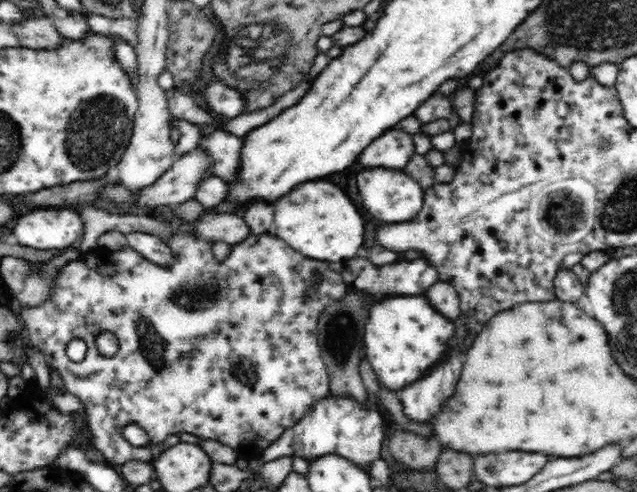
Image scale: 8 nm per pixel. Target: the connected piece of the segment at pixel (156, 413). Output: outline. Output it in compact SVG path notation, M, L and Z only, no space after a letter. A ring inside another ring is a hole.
M172 219L166 224L170 226L170 235L160 238L168 244L168 248L174 254L172 263L166 264L167 267L146 259L138 252L120 253L120 255L116 253L116 263L122 269L112 269L112 265L114 265L112 261L100 261L96 265L96 273L90 271L90 277L80 277L80 261L70 261L65 265L64 271L57 275L55 286L51 291L51 298L36 306L36 309L24 309L19 317L24 321L24 327L30 334L31 345L43 354L48 366L56 368L58 380L67 393L75 395L82 403L87 425L92 433L94 447L102 452L105 460L112 467L122 467L132 460L146 463L152 461L152 454L150 454L148 446L134 447L124 437L123 427L130 424L144 428L144 431L150 436L151 443L162 443L168 436L174 434L191 433L198 438L214 439L214 441L227 445L233 450L238 447L250 447L252 451L257 451L260 455L284 431L303 418L318 400L329 395L329 377L321 355L317 327L321 313L332 302L343 298L344 289L348 284L340 273L330 269L327 261L305 257L304 254L294 251L293 247L288 247L288 243L284 243L284 240L277 235L250 234L242 243L238 244L230 258L219 261L214 257L213 244L193 233L190 224L184 224L184 221L179 219ZM102 331L111 331L119 341L119 350L114 357L102 357L100 352L96 350L94 341L96 335ZM71 339L85 341L88 349L83 361L72 362L65 355L66 346Z

